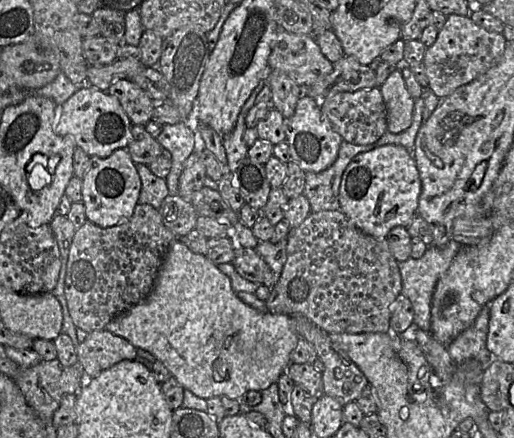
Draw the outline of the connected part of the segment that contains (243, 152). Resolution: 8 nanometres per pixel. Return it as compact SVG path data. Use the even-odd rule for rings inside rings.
M262 79L243 105L234 129L224 136L223 145L226 150L230 172L236 171L240 162L248 156L249 147L245 144L243 138L247 128L245 119L250 108L256 104L256 97L265 85L265 80Z

